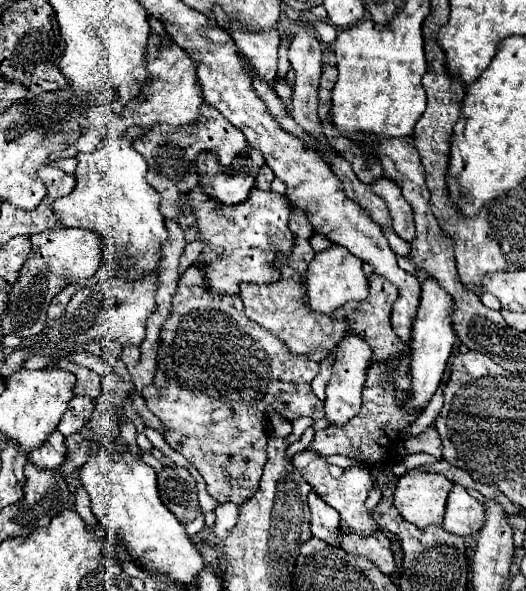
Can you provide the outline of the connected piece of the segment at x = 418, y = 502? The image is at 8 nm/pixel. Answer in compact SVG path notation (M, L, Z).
M410 470L398 478L394 506L418 528L426 528L428 524L442 524L446 498L452 486L454 484L438 472Z

